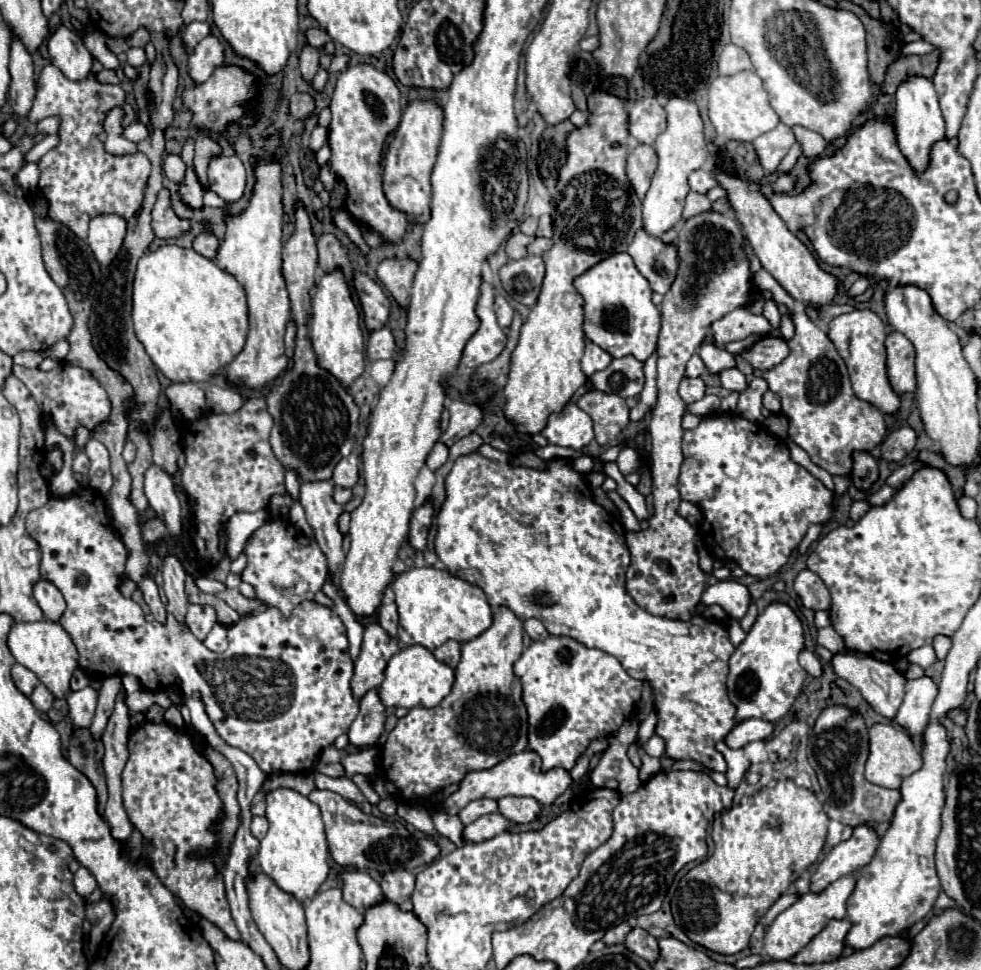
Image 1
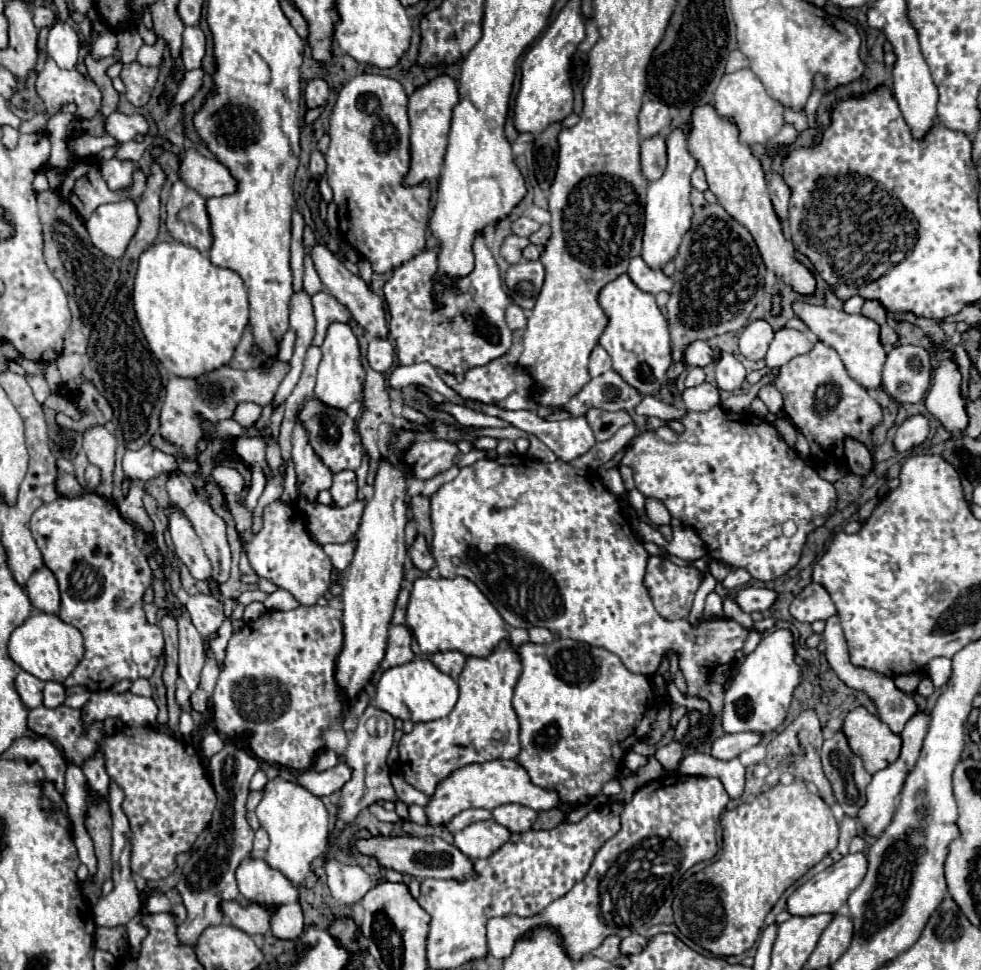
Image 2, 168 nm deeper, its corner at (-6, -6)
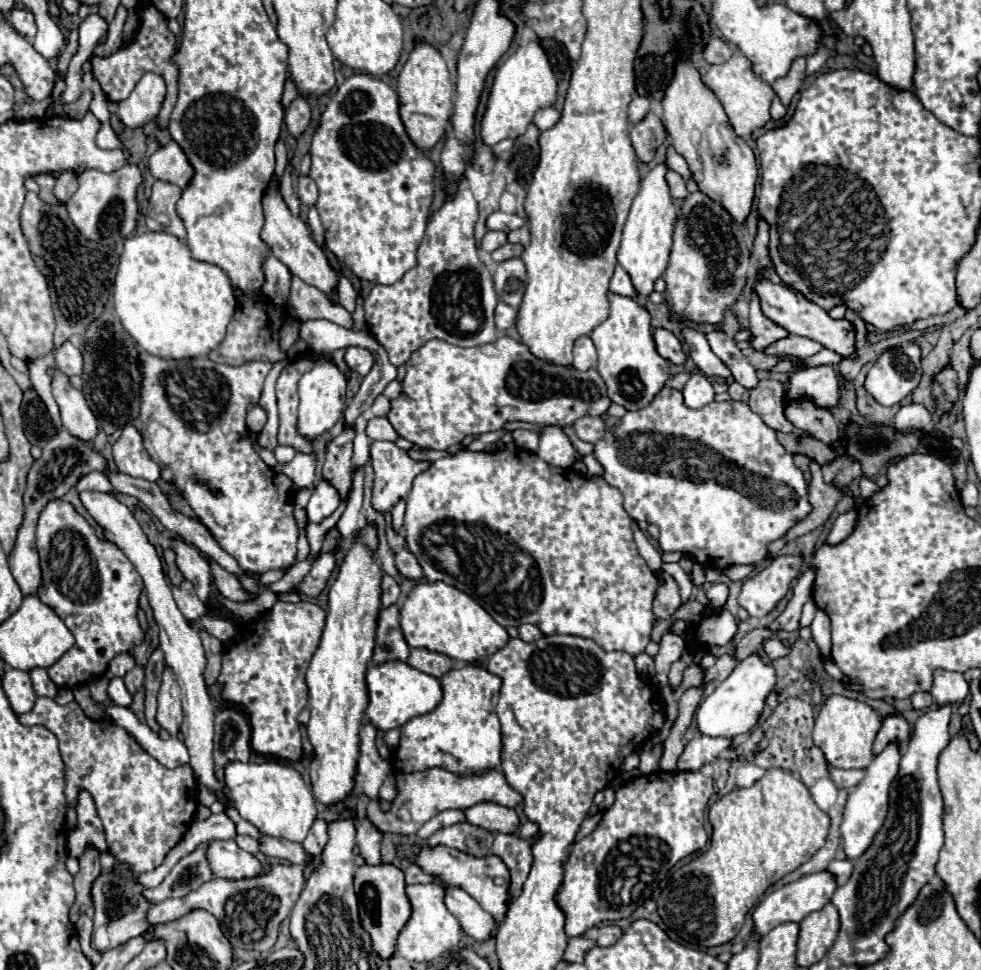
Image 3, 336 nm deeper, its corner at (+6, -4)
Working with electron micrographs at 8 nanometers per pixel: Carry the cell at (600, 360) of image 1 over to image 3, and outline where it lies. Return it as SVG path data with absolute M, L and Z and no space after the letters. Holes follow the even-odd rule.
M588 335L578 337L574 341L574 349L572 349L572 367L576 367L578 371L588 371L590 367L596 367L598 363L598 355L596 355L596 347L592 343L592 339Z

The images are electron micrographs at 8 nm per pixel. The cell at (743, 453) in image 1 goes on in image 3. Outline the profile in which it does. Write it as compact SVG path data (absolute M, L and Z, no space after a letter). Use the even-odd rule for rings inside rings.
M664 387L654 401L640 409L640 411L632 411L626 413L614 427L610 427L606 431L606 435L594 445L592 451L594 459L602 465L604 469L604 481L616 489L620 489L620 493L624 495L624 509L626 513L634 519L634 521L648 521L652 525L656 525L660 529L660 537L658 537L658 545L662 551L672 553L678 551L682 555L690 555L696 563L700 563L704 569L726 569L730 565L748 565L748 563L760 563L766 559L766 547L768 543L772 543L774 539L780 539L786 535L786 531L790 527L794 527L798 521L802 521L808 513L810 513L810 503L808 503L808 485L804 481L802 471L794 465L792 455L788 455L784 451L784 447L778 443L776 439L776 431L770 429L754 411L750 411L748 403L744 401L712 401L700 409L688 409L684 405L684 397L680 391Z

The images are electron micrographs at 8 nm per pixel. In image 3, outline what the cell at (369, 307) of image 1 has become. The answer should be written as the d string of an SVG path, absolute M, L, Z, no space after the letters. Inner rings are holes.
M272 175L272 181L270 181L268 189L264 189L262 207L264 207L266 223L262 227L262 235L260 237L268 245L270 253L274 257L278 257L292 271L292 275L300 277L304 283L314 285L316 289L320 289L324 293L328 293L330 289L334 289L338 285L336 271L328 265L328 259L326 259L324 251L314 243L308 225L286 207L284 199L282 199L282 193L280 193L280 187L276 183L276 175Z

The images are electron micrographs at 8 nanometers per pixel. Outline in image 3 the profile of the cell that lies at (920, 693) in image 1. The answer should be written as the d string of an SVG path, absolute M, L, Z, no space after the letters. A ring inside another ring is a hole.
M892 743L878 757L874 757L874 761L868 767L868 775L864 775L864 779L858 783L856 791L850 793L850 797L848 797L848 803L846 803L848 807L844 811L844 821L840 825L840 831L842 831L842 847L850 861L860 857L860 853L864 853L864 849L868 849L868 845L872 845L876 833L884 825L884 819L888 813L888 789L890 789L892 779L898 773L898 763L900 763L900 751Z

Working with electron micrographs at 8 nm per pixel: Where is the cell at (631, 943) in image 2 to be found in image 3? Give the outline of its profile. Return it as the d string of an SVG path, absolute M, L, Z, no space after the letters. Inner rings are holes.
M600 925L598 927L598 939L596 939L596 945L602 945L602 947L608 947L612 943L616 943L622 935L622 929L618 925Z

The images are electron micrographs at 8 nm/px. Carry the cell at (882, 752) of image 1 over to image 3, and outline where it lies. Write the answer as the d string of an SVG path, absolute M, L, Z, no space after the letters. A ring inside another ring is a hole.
M830 695L816 717L812 739L814 745L822 749L830 767L866 769L872 761L872 743L876 733L880 731L880 725L882 717L870 705L856 699L848 699L844 695Z

